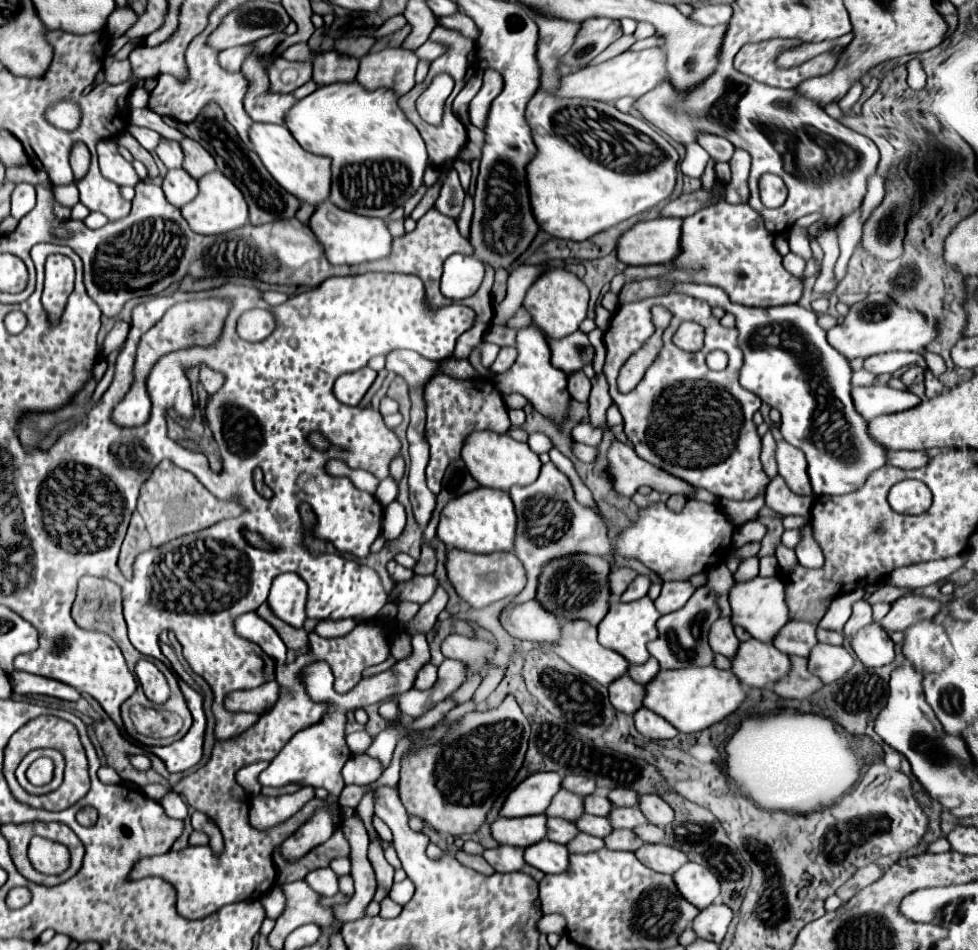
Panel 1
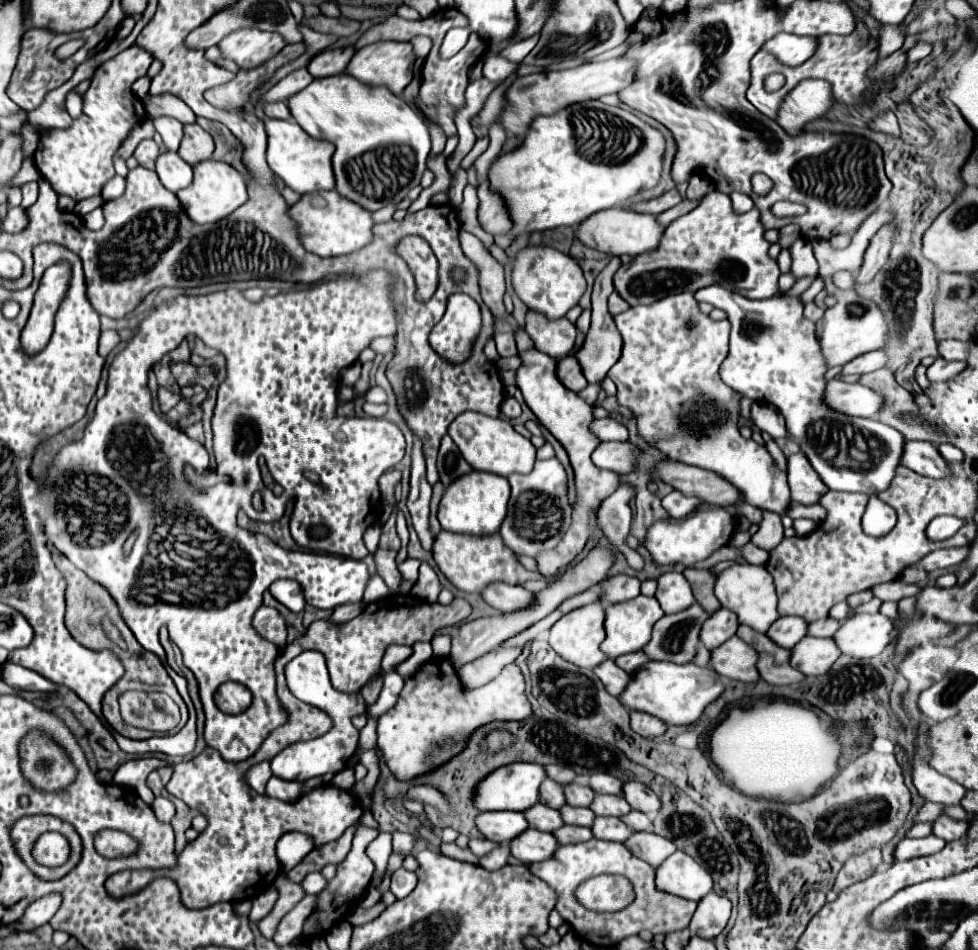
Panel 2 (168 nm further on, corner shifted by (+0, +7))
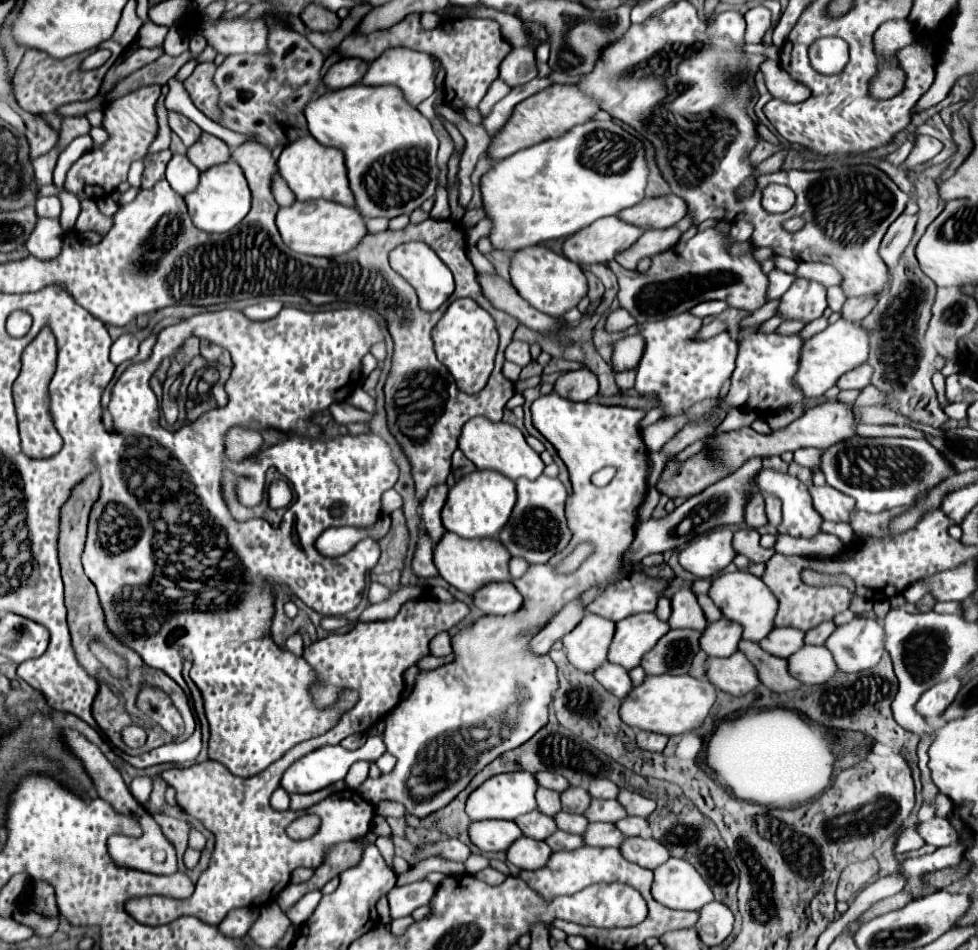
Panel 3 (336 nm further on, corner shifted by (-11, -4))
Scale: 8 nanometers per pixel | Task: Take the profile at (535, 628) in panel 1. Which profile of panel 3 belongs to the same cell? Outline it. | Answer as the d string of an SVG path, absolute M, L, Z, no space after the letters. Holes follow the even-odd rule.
M486 584L476 592L474 604L484 614L514 614L522 608L522 594L514 584Z

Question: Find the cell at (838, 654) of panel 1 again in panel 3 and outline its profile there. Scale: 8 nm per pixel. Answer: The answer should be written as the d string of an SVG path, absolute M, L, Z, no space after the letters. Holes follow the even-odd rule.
M804 646L788 658L788 670L802 684L824 684L836 674L838 666L826 646Z

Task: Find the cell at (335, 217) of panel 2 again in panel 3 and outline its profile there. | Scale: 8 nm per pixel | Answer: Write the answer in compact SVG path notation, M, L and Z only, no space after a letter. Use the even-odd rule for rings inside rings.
M308 200L308 202L294 202L290 208L280 208L276 216L276 226L282 234L284 244L294 252L308 254L308 256L324 256L334 258L354 250L360 240L368 234L364 216L352 208L342 206L330 200Z

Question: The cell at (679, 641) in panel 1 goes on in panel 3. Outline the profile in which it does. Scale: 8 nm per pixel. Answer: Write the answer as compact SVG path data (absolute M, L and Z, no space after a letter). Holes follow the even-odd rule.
M670 630L660 642L644 654L642 668L648 674L688 674L692 658L700 652L700 638L704 632L698 630Z

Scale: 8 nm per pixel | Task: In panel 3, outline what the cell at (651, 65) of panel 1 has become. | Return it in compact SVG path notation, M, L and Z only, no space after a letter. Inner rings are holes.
M552 84L552 86L544 88L544 92L536 92L534 96L526 98L524 102L520 102L514 108L514 112L512 112L510 120L506 122L506 126L492 138L486 154L492 160L508 158L508 156L516 154L518 150L524 150L524 148L530 148L534 144L540 144L540 142L544 142L548 138L562 136L570 128L592 120L598 110L600 110L600 102L596 98L592 98L590 94L586 94L584 90L580 90L578 86Z

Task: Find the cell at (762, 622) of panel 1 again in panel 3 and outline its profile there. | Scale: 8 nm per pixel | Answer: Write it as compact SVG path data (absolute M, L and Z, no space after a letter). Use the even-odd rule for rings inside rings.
M732 572L732 574L720 574L716 580L712 580L712 588L708 592L708 596L714 600L714 604L722 610L724 618L742 624L744 640L752 640L752 642L760 642L764 640L772 628L774 628L774 618L778 612L778 600L776 596L768 590L768 586L756 578L750 572Z

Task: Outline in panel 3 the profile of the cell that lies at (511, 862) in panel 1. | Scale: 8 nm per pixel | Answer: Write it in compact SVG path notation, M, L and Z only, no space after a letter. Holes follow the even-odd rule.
M484 868L484 870L480 870L480 872L476 872L474 874L478 880L482 880L482 882L486 882L486 884L490 884L490 886L496 886L496 884L502 884L504 880L506 880L506 874L502 874L500 870L494 870L494 868Z

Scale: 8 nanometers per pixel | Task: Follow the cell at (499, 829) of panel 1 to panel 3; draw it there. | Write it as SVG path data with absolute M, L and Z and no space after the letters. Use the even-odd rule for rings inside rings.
M484 820L470 824L470 838L480 850L506 852L514 840L522 836L516 822L510 820Z

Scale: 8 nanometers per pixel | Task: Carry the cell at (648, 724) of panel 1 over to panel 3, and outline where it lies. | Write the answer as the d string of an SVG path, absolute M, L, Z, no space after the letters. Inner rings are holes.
M640 730L638 736L636 736L636 742L642 750L650 750L650 752L662 752L666 742L668 742L668 736L664 734L656 734L656 732L644 732Z

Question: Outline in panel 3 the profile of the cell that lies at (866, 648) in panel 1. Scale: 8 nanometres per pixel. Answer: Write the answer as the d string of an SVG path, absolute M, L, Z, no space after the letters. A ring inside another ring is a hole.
M856 616L852 622L838 626L836 632L832 632L832 636L828 638L826 646L828 646L828 650L832 650L834 660L842 672L862 672L862 670L874 668L880 662L882 654L886 652L884 640L886 640L886 634L884 634L882 624L878 624L874 618Z

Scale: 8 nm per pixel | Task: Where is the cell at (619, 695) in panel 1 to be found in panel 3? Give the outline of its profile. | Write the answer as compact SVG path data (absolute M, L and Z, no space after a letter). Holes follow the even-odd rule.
M604 662L602 668L594 672L594 676L604 688L608 688L608 692L618 696L620 700L624 700L630 694L630 690L634 688L628 672L616 664L610 664L610 662Z

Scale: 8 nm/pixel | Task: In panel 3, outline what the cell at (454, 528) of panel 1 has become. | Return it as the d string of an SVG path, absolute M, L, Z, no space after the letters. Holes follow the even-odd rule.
M472 472L472 476L464 476L464 480L458 480L456 486L450 490L448 500L442 510L442 524L448 532L454 532L462 538L494 538L500 534L500 530L506 526L512 508L516 504L516 486L506 476L500 476L498 472Z

